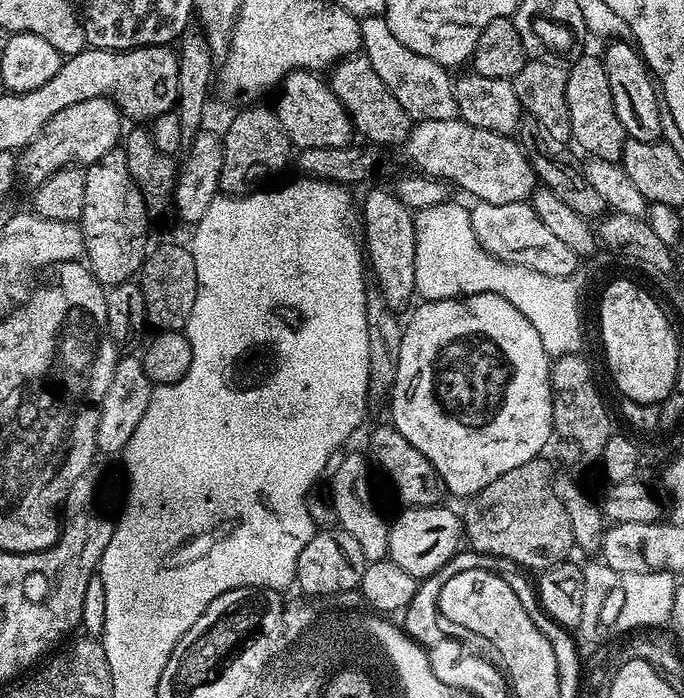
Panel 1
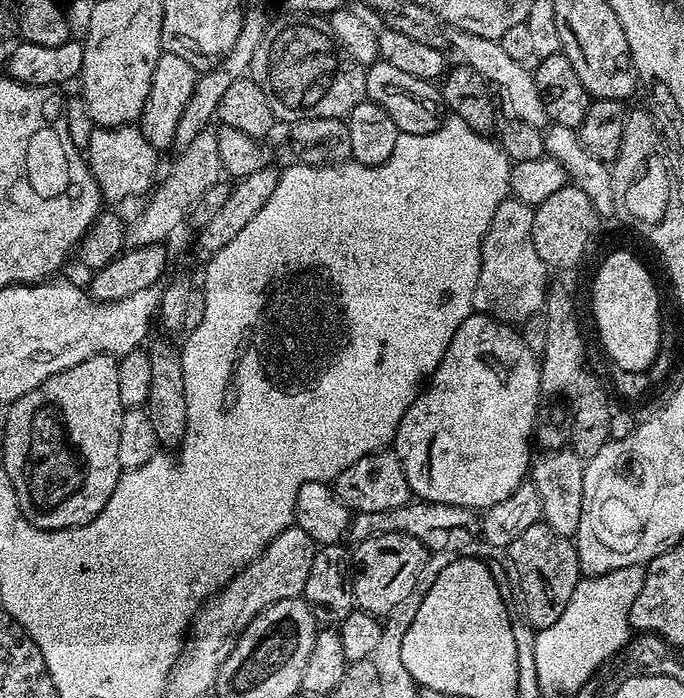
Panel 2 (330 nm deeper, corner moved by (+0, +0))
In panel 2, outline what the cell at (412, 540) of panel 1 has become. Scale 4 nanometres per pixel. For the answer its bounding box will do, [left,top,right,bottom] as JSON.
[350,532,426,618]

